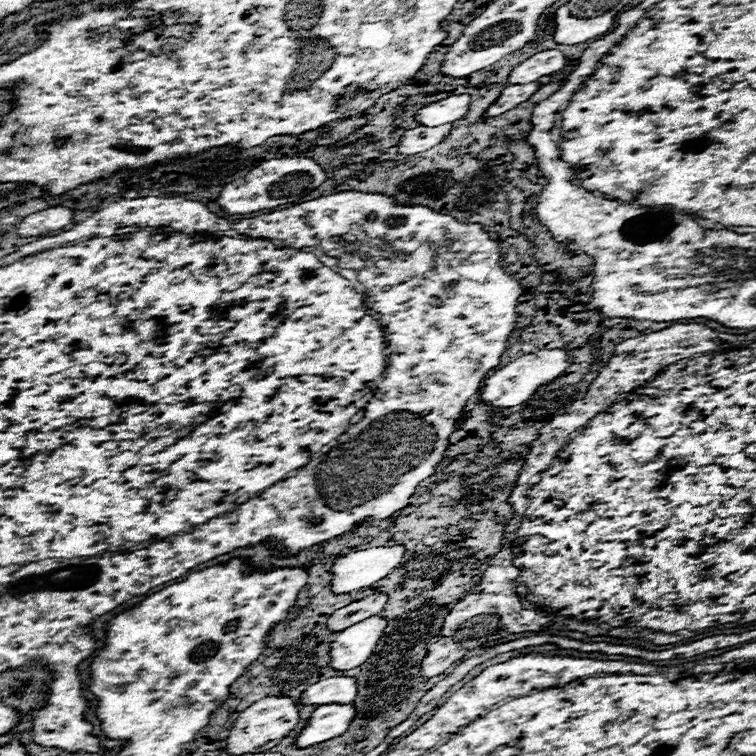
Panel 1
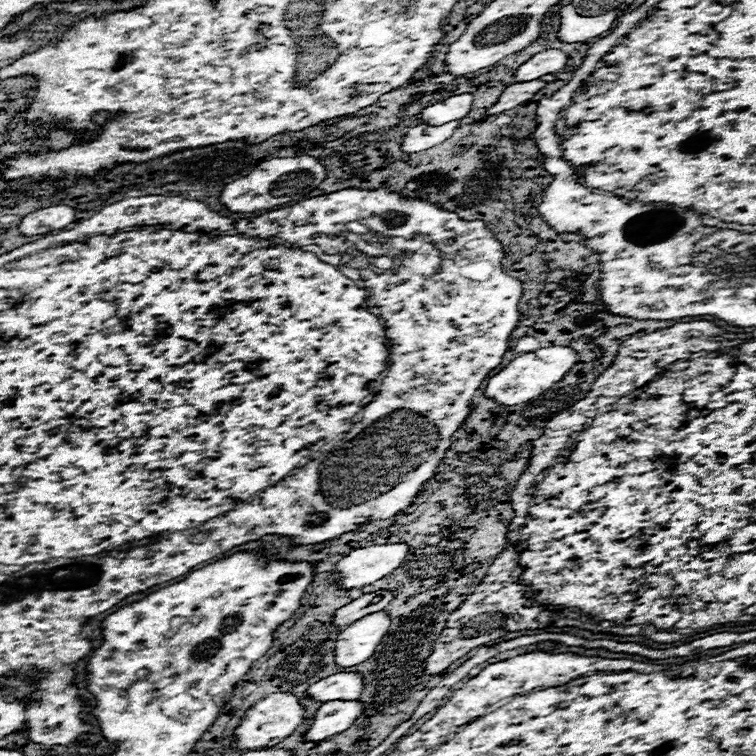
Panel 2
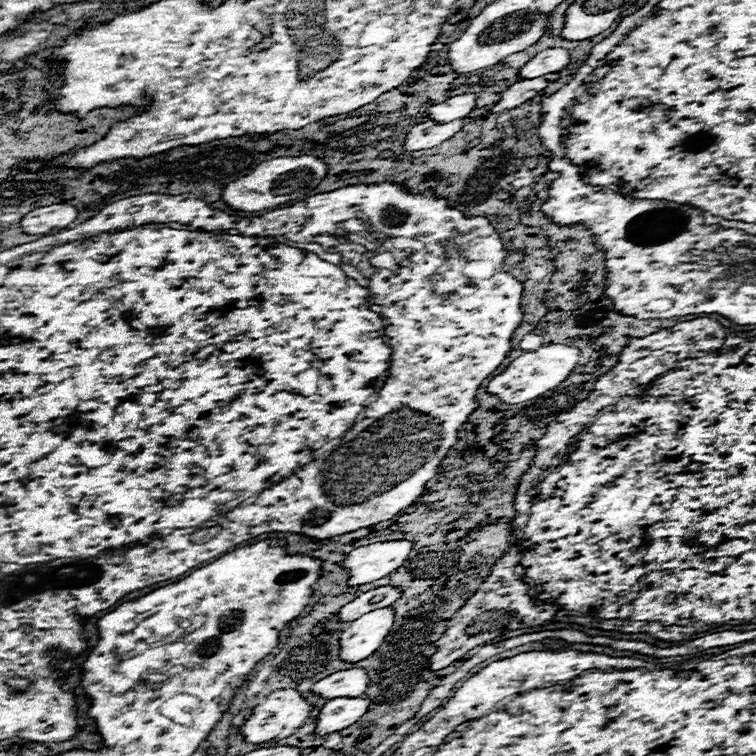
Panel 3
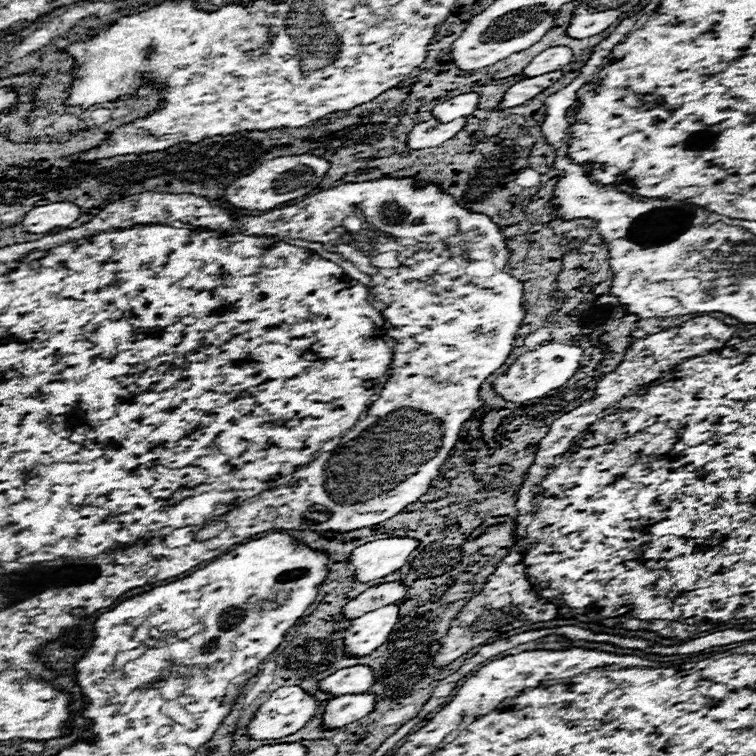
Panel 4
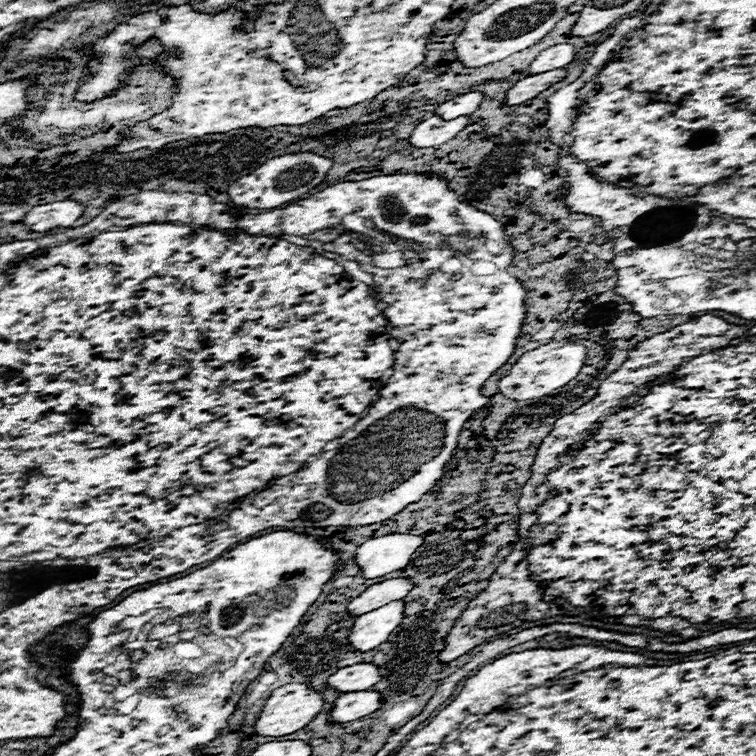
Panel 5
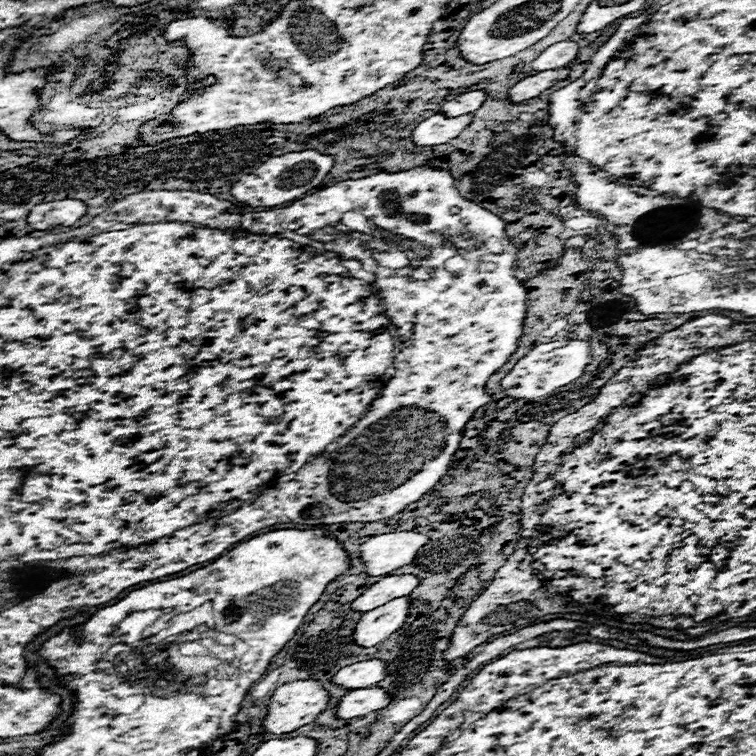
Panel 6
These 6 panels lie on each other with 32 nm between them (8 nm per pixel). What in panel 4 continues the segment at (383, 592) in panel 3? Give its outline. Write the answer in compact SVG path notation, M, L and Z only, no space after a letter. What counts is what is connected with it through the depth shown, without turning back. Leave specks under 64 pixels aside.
M398 582L380 584L380 586L374 586L374 588L368 588L358 598L350 600L342 608L342 614L344 614L346 620L354 620L356 616L362 616L364 612L372 612L376 608L382 608L384 604L394 604L394 602L402 600L404 594L406 594L406 588Z

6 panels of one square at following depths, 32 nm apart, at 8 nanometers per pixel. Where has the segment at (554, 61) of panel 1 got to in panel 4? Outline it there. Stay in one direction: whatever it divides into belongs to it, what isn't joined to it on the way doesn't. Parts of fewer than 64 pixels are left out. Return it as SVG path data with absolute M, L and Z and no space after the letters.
M554 46L540 52L532 62L522 70L522 76L540 76L544 72L562 70L566 64L572 62L572 52L566 46Z

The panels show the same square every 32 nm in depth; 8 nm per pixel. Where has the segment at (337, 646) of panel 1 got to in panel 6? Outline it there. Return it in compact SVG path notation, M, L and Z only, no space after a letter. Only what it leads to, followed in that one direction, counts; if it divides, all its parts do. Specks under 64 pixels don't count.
M404 596L362 614L352 634L354 644L362 648L380 644L384 638L388 638L392 632L396 632L404 624L408 616L408 604L410 604L410 598Z

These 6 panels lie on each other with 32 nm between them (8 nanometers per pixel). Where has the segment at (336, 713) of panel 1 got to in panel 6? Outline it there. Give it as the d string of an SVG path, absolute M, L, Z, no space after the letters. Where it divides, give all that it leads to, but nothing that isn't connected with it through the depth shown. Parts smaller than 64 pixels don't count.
M364 688L364 690L354 690L348 692L346 696L340 698L336 716L340 720L352 720L366 716L370 712L376 712L384 708L390 702L390 696L382 688Z

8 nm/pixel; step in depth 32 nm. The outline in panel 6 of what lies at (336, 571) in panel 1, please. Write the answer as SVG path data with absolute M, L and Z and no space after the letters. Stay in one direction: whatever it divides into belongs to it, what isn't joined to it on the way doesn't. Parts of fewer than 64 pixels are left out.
M390 532L372 536L360 546L360 560L368 576L386 576L396 568L410 564L418 548L428 542L426 534L416 532Z

